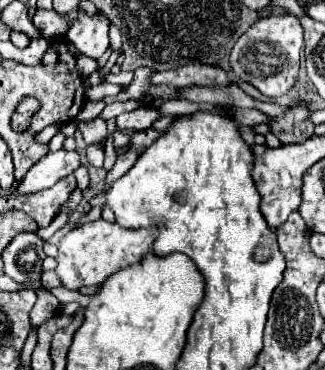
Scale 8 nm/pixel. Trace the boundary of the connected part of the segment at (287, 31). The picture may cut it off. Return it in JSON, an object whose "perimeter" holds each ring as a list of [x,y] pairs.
{"perimeter":[[[296,16],[258,18],[234,44],[230,52],[230,68],[240,80],[256,86],[264,96],[278,98],[286,94],[296,82],[302,46],[304,34]]]}

